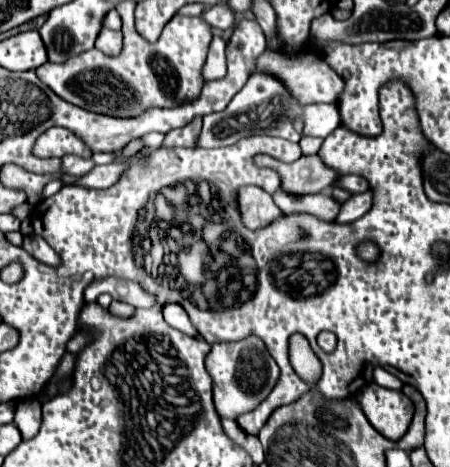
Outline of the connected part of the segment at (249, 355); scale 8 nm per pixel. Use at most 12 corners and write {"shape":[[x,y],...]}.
{"shape":[[257,336],[213,344],[221,418],[255,410],[279,378]]}

